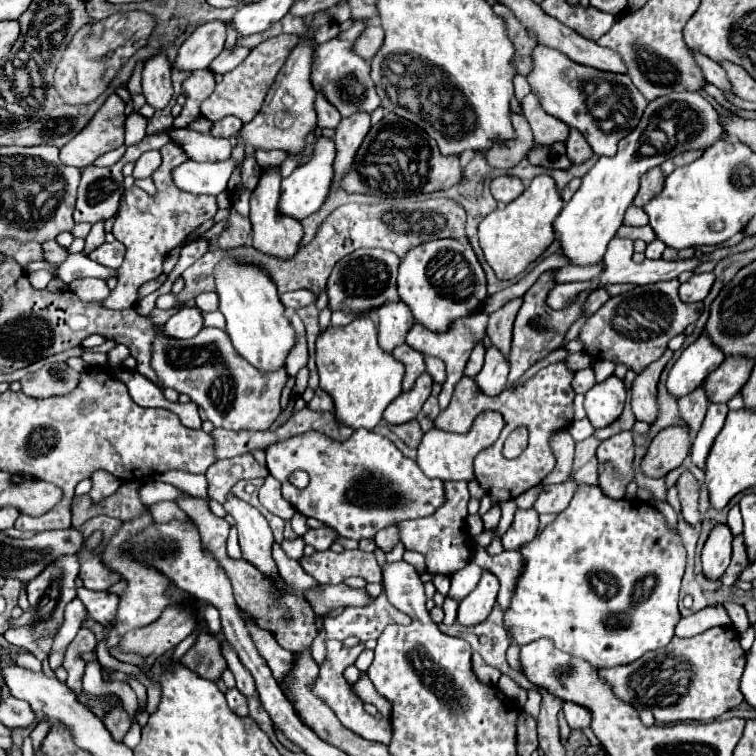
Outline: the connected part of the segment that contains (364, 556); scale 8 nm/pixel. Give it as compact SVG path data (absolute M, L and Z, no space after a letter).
M315 551L311 557L301 557L299 565L319 583L337 585L347 577L363 577L367 583L379 583L381 571L375 553L357 551Z

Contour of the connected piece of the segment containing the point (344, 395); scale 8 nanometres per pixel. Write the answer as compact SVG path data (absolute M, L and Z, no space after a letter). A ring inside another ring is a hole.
M359 315L345 327L329 325L317 337L317 371L321 389L335 401L335 417L353 427L373 429L387 405L401 393L403 365L377 345L377 327L367 315Z

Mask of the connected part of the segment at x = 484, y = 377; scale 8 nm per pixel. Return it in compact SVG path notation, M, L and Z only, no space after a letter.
M489 347L485 353L485 365L481 373L473 377L473 381L477 383L481 393L495 397L507 387L507 373L509 373L509 361L495 347Z

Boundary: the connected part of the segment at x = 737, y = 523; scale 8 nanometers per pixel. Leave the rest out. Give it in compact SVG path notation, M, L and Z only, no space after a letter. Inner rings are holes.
M737 505L731 507L731 511L729 511L729 519L727 519L727 525L729 525L733 537L737 537L737 535L741 533L741 529L743 529L743 521L741 521L741 513L739 513L739 507L737 507Z

